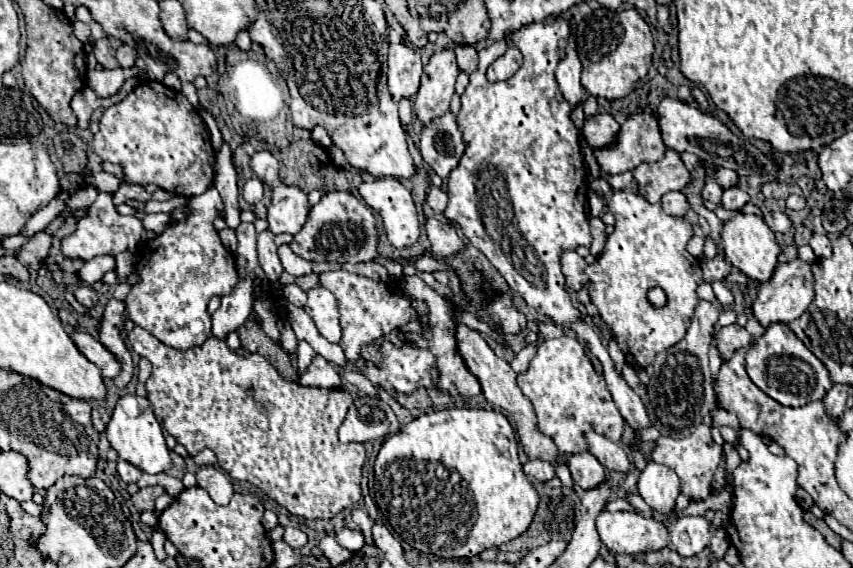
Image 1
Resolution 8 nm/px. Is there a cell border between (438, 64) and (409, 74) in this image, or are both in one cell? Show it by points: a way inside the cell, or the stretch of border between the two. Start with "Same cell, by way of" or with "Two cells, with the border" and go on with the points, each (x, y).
Two cells, with the border (413, 101), (420, 87), (420, 78), (423, 74), (424, 66)

